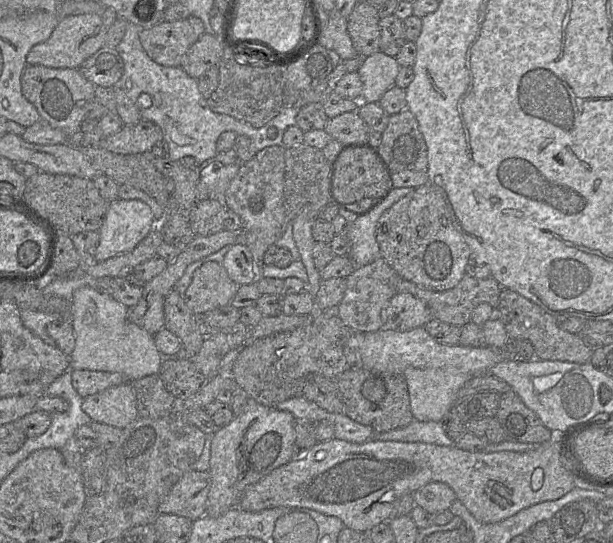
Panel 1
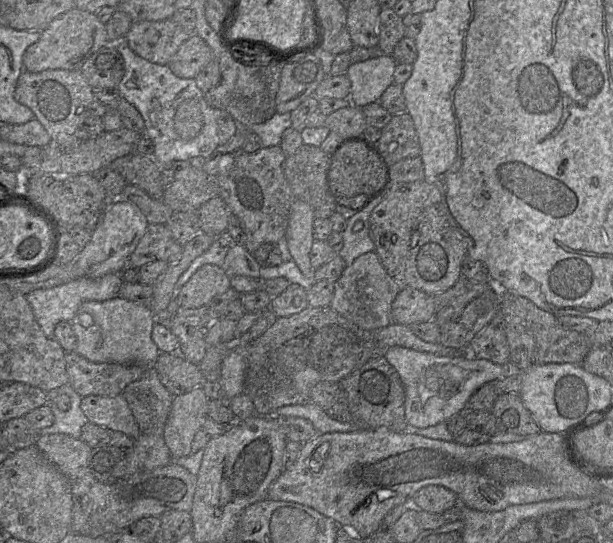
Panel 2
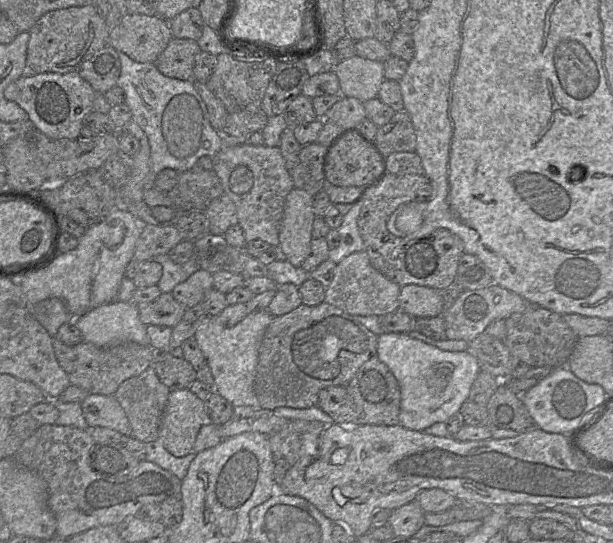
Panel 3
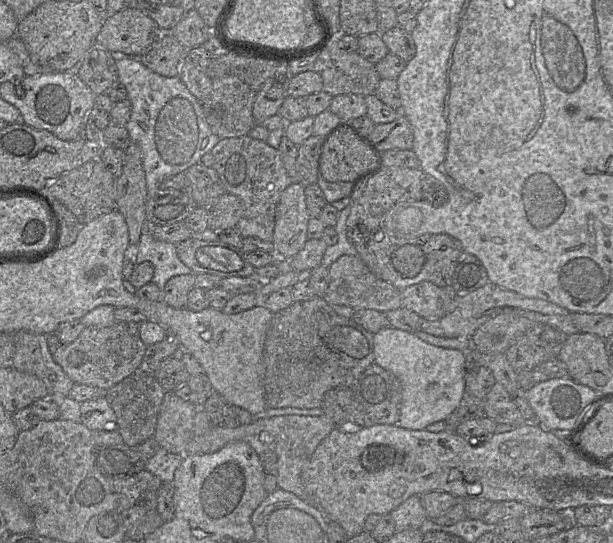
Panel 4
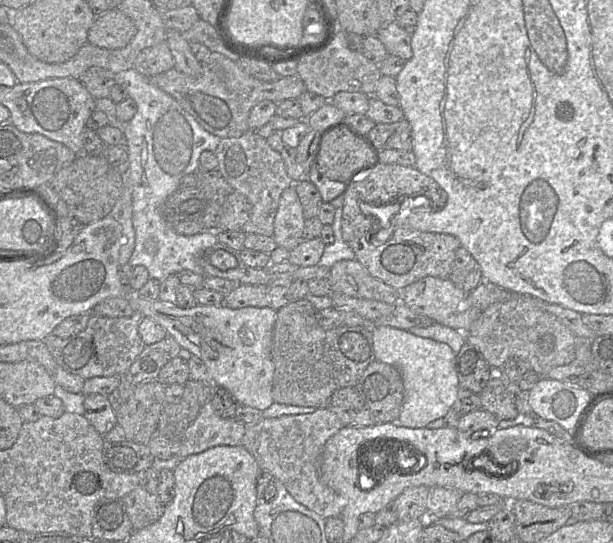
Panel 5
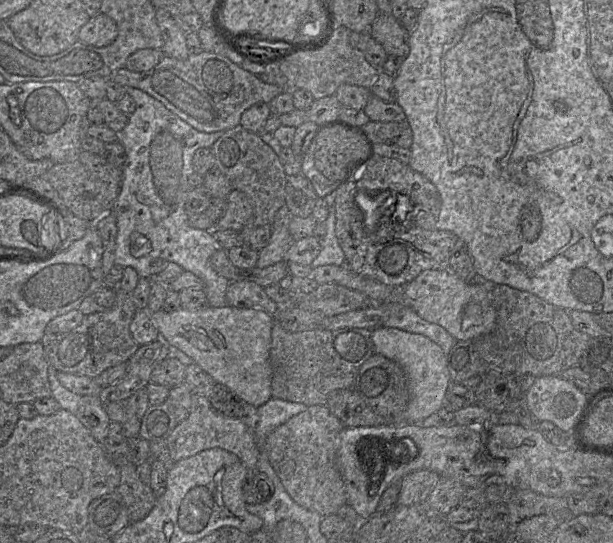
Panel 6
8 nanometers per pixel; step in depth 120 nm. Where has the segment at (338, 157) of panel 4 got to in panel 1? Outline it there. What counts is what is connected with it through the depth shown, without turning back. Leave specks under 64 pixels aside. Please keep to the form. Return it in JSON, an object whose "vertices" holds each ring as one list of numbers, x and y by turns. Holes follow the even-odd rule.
{"vertices":[[346,149,335,164,331,185,332,200,344,204,364,198,379,199,390,189,388,172,368,149]]}

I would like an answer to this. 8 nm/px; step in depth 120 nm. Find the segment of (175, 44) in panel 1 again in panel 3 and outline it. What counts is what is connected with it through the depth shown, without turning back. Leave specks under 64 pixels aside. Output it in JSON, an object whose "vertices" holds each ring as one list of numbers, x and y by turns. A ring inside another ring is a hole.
{"vertices":[[128,13,117,26,110,29,108,45,117,52,125,53,133,61,154,63,172,38,168,21,159,15]]}

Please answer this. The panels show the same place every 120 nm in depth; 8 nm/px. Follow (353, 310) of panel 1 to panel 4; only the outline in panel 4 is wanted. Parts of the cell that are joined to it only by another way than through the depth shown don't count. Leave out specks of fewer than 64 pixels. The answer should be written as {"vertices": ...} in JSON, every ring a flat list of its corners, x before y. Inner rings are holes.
{"vertices":[[343,255,330,267,330,284,324,299,331,305,354,310,370,309,382,313,402,307,401,291,375,276,359,256]]}

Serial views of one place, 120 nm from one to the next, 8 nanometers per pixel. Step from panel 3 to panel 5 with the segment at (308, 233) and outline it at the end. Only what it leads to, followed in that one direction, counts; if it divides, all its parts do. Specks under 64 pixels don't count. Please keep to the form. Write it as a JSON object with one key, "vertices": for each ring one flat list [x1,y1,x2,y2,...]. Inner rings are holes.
{"vertices":[[295,184,287,187,281,194,274,218,273,238,279,247,293,250,302,240,304,213]]}

